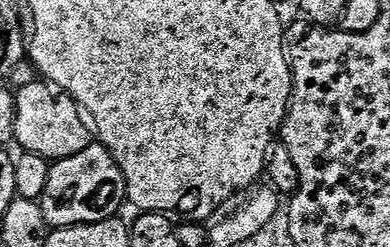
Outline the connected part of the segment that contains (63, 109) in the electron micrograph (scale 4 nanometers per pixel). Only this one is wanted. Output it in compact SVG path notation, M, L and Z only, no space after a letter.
M41 78L17 89L16 134L22 152L31 152L51 162L80 154L92 142L92 128L76 101L60 86Z

